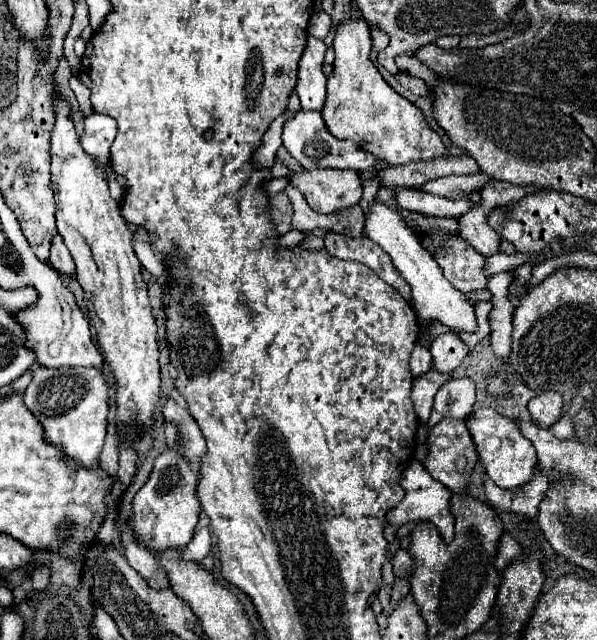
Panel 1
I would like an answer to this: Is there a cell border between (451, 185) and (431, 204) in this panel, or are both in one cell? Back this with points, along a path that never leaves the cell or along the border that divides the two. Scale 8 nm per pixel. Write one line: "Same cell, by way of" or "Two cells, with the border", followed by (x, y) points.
Two cells, with the border (420, 189), (424, 192), (433, 195), (448, 198), (455, 198), (459, 197), (459, 195), (468, 194)

